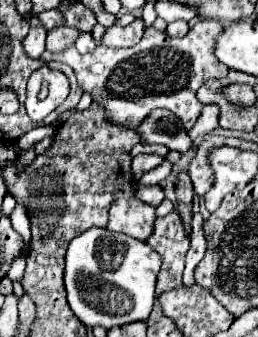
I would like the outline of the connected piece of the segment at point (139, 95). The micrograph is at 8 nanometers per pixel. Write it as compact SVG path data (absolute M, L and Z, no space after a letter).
M198 20L194 28L184 38L170 38L166 32L156 28L146 28L144 38L132 48L108 48L98 46L90 54L78 54L74 46L68 46L62 52L44 50L40 54L42 62L62 60L68 64L78 84L84 92L90 92L94 102L104 104L110 120L114 124L136 128L140 118L134 120L134 112L140 108L166 108L178 120L182 120L184 128L192 128L202 112L202 104L196 98L196 90L210 78L224 78L228 68L220 64L212 52L212 40L222 32L222 26L216 20Z

